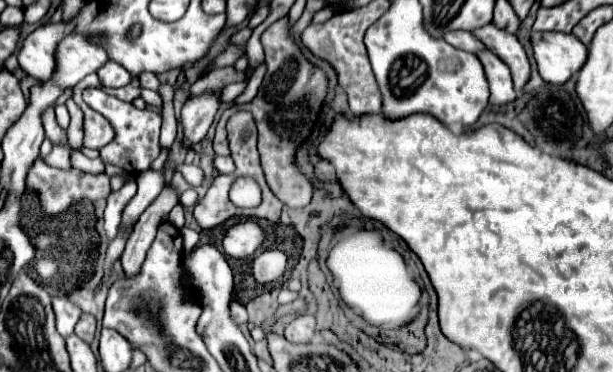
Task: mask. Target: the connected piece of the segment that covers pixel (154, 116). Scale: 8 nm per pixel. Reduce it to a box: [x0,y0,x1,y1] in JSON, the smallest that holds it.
[84,89,162,173]

